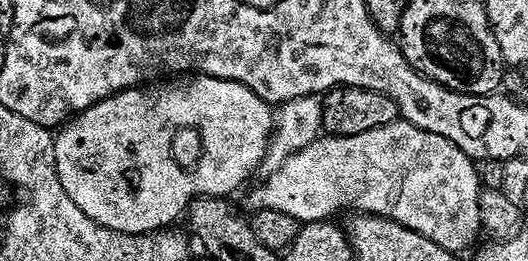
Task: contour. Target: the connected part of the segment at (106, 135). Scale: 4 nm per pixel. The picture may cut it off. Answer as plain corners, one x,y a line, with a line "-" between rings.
203,76
191,81
194,81
191,85
178,85
175,89
158,89
162,87
126,89
114,97
96,103
91,109
85,109
83,113
77,114
57,134
54,143
54,167
58,170
58,181
64,187
66,194
76,203
76,207
80,207
80,211
91,217
96,224
103,225
105,229
111,229
117,233
135,235
149,235
169,230
173,226
170,224
178,216
182,217
190,204
198,197
229,198
229,193
236,192
249,179
250,173
260,169
270,144
270,135
274,130
275,110
267,102
261,101
251,89
235,81
221,81

